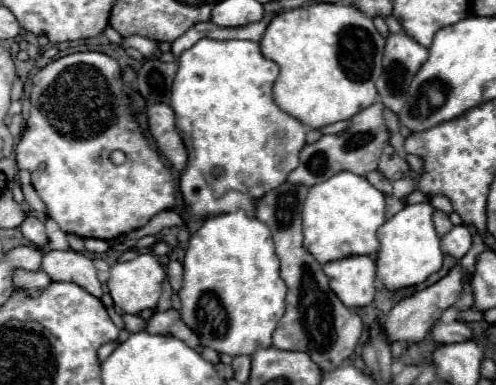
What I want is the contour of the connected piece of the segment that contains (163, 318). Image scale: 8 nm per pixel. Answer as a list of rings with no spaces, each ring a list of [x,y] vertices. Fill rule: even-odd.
[[[170,308],[170,310],[166,310],[166,312],[156,312],[156,314],[152,314],[152,316],[146,320],[144,330],[150,332],[150,334],[162,334],[162,336],[170,334],[170,336],[180,338],[182,342],[186,342],[190,348],[196,348],[196,346],[200,344],[198,336],[182,322],[180,312],[174,310],[174,308]]]

